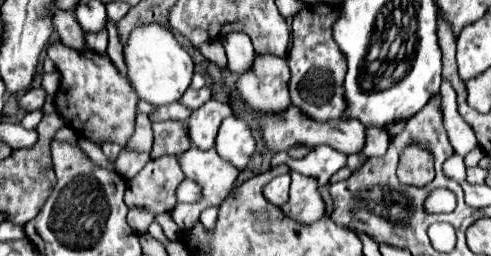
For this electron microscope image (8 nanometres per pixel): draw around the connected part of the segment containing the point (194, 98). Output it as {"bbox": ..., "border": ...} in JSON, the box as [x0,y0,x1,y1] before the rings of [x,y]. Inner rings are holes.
{"bbox":[181,86,213,108],"border":[[[205,86],[201,90],[193,90],[189,88],[189,92],[185,92],[185,98],[181,98],[181,104],[189,106],[189,108],[199,108],[203,106],[207,100],[213,98],[213,88],[211,86]]]}

